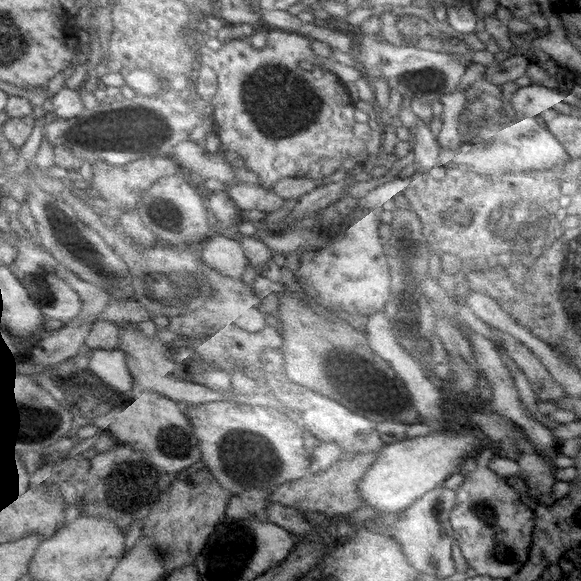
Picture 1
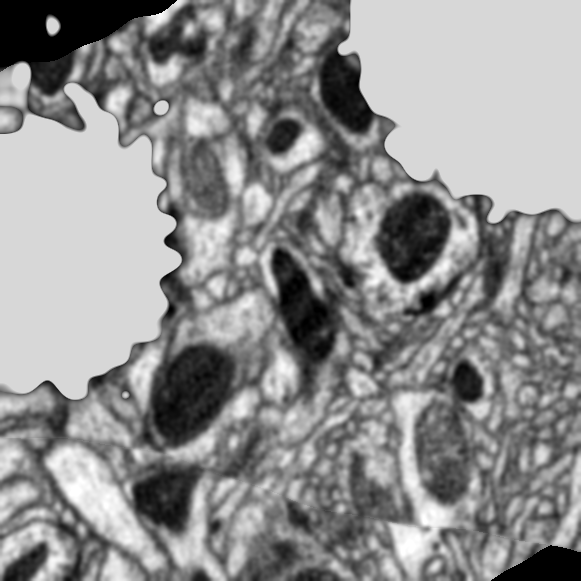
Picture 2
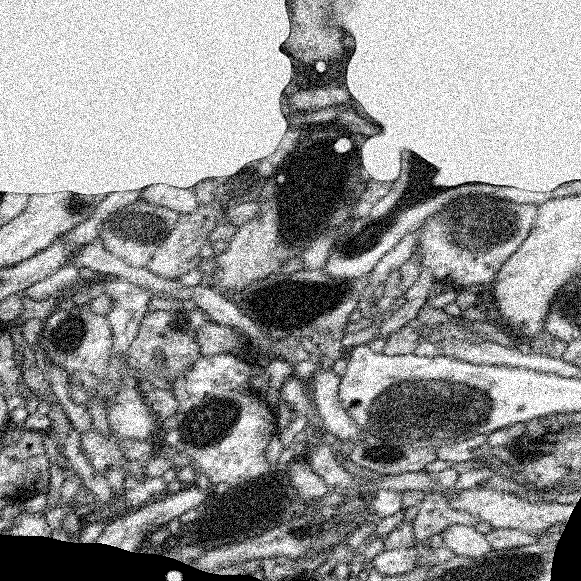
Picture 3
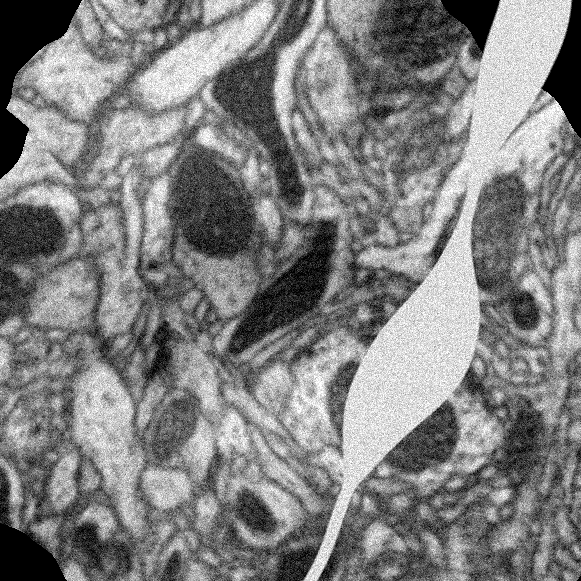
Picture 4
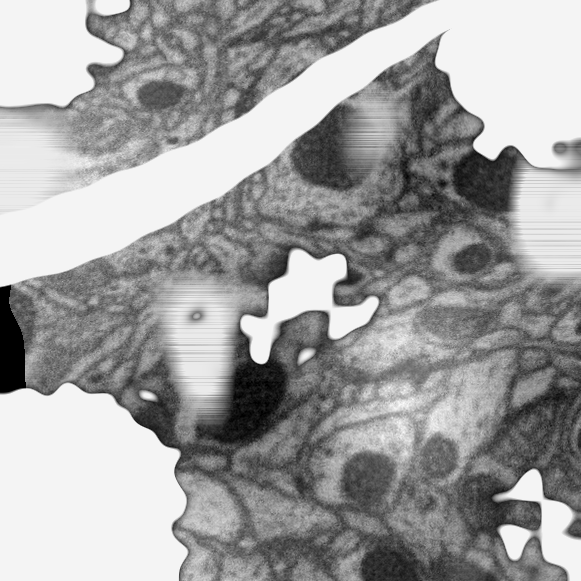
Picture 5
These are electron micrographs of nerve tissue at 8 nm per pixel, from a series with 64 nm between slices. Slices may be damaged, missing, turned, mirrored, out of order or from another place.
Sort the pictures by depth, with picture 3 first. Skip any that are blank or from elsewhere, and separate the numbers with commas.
3, 4, 2, 5, 1

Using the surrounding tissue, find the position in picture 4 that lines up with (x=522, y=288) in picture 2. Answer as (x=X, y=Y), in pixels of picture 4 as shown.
(x=557, y=426)

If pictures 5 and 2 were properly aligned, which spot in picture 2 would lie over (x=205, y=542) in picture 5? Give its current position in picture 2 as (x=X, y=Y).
(x=40, y=476)

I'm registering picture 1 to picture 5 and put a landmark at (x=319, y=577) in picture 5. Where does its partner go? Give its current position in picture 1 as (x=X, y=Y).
(x=304, y=543)

